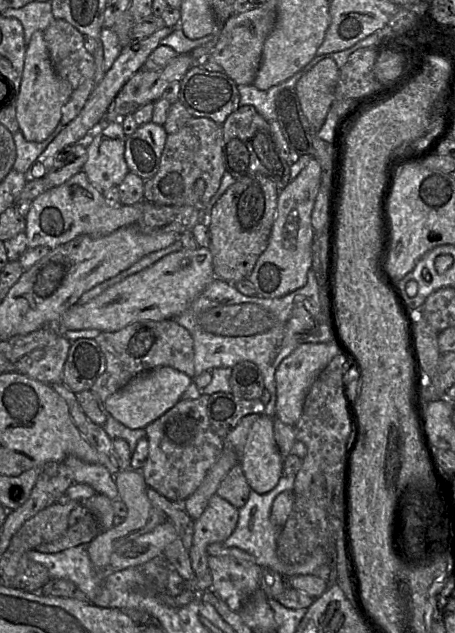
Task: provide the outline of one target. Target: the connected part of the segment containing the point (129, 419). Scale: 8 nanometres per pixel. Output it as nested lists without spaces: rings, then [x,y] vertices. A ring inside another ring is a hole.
[[[156,367],[133,377],[123,388],[110,395],[104,406],[113,418],[127,428],[144,429],[175,406],[192,382],[193,379],[174,368]]]

